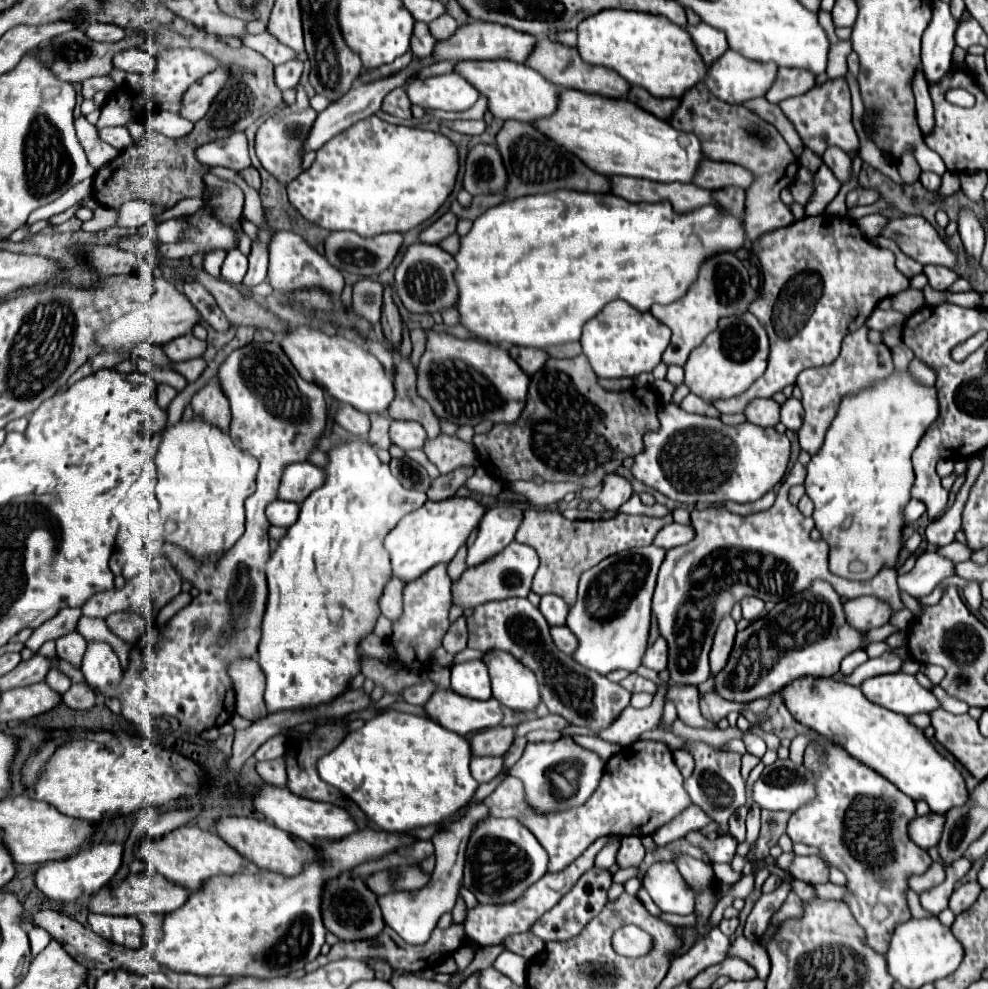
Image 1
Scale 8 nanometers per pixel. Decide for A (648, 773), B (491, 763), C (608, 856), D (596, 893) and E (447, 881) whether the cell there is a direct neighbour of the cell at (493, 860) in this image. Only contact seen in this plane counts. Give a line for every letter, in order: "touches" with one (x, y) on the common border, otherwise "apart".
A: touches (529, 831)
B: apart
C: apart
D: apart
E: touches (466, 847)

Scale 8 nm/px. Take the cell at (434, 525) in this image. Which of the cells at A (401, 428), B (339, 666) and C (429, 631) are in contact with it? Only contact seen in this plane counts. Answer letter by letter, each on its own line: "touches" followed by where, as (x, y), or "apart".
A: apart
B: touches (392, 529)
C: touches (426, 571)

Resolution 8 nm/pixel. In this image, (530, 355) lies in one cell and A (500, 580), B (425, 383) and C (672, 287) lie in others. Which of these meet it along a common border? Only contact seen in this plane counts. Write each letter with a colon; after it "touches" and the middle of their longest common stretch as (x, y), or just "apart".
A: apart
B: touches (517, 362)
C: touches (525, 346)

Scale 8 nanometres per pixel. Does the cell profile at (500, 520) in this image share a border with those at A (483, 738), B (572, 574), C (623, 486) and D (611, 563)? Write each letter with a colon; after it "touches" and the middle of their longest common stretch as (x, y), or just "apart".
A: apart
B: touches (519, 526)
C: apart
D: apart

